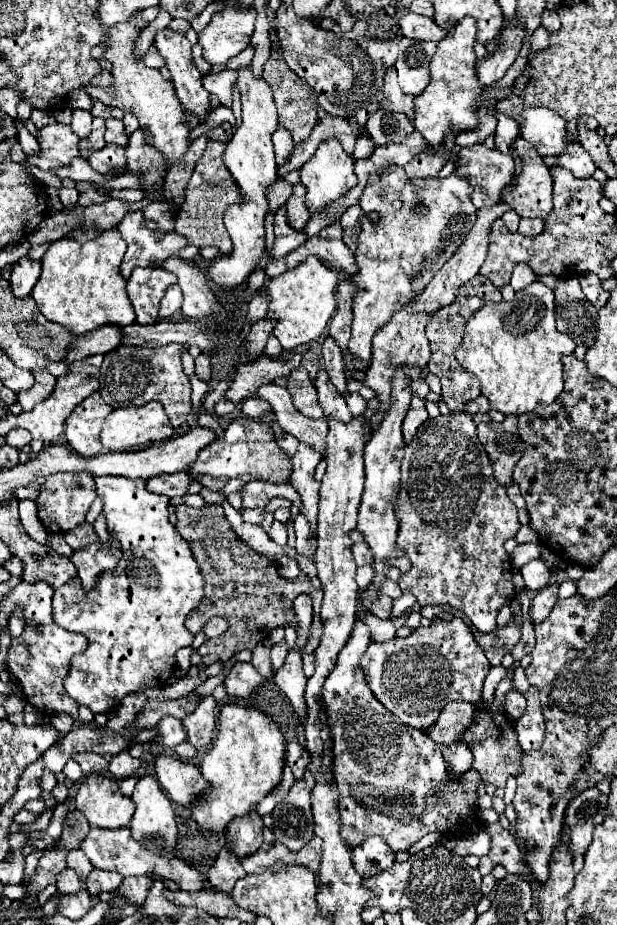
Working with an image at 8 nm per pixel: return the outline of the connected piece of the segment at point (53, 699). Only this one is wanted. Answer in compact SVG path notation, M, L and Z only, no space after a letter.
M58 624L52 626L32 626L32 630L24 630L20 634L20 638L12 640L8 646L8 670L18 678L22 692L26 696L26 700L36 706L38 710L42 710L40 714L44 716L54 716L58 712L66 712L70 714L74 720L78 720L78 702L72 700L66 690L64 690L64 678L68 676L68 668L70 668L70 658L76 654L82 654L88 648L88 638L76 632L68 632L64 628L60 628Z

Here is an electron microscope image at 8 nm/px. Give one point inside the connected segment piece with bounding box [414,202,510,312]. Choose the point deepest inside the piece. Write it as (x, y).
(466, 262)

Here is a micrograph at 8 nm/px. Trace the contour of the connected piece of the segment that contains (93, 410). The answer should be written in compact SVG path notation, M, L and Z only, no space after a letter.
M92 392L86 400L82 400L72 414L66 418L66 440L82 456L96 456L102 450L100 444L100 430L104 418L114 408L106 404L100 392Z

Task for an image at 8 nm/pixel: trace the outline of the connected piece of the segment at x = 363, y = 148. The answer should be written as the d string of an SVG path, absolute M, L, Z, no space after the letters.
M362 134L356 142L356 148L354 148L354 158L368 158L372 152L374 152L374 142L368 134Z

